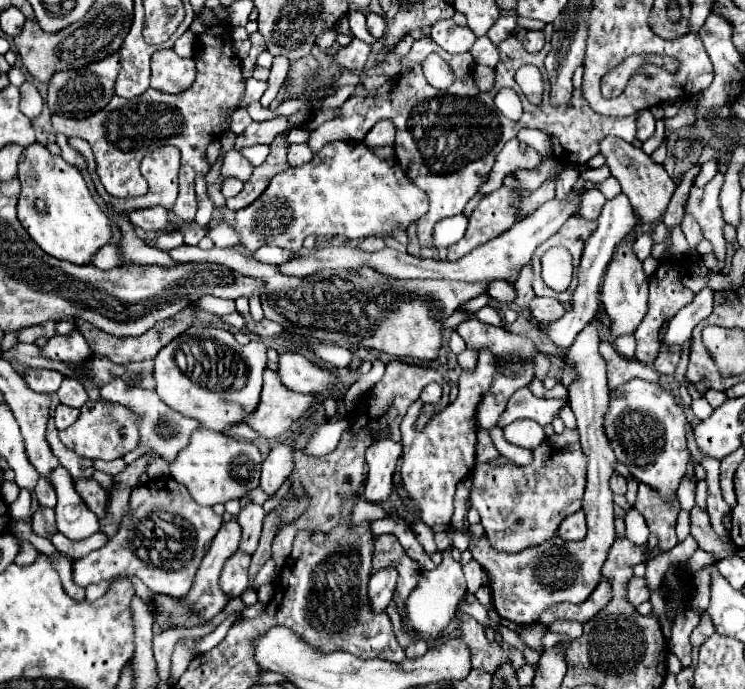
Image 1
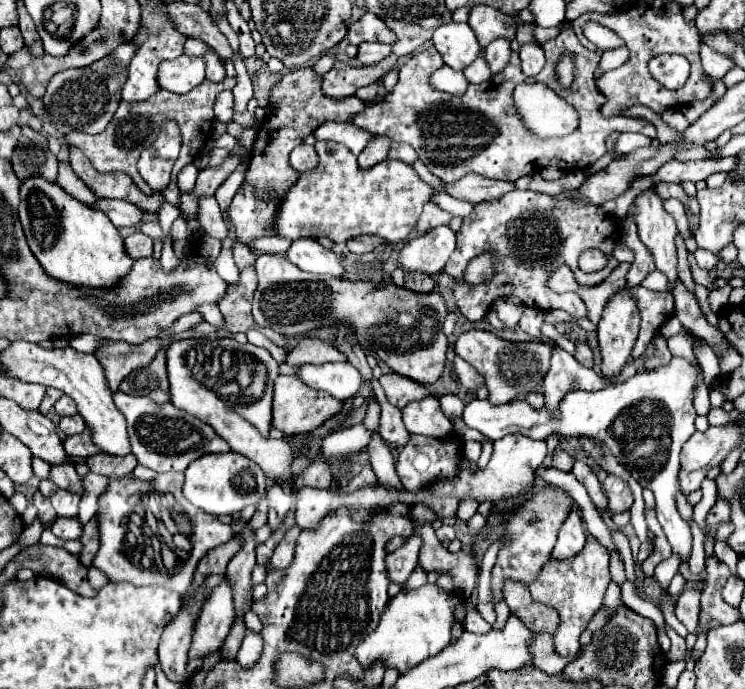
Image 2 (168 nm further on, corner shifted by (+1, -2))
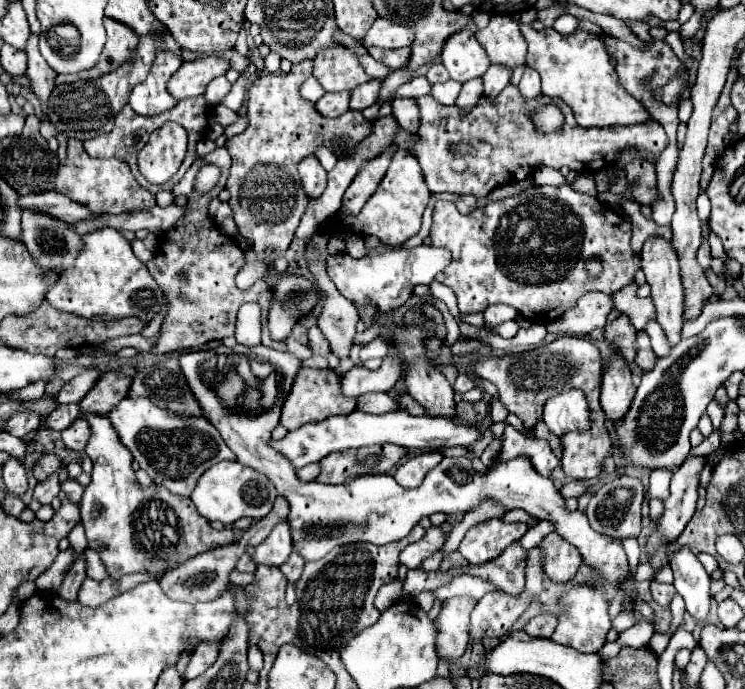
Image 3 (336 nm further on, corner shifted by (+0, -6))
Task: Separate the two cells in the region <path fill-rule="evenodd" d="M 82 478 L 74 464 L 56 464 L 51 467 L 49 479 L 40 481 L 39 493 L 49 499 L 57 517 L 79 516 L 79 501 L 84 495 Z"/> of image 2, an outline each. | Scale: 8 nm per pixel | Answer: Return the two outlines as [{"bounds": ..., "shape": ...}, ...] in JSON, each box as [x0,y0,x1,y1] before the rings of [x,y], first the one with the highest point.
[{"bounds":[49,463,84,496],"shape":[[[64,463],[51,467],[49,481],[52,481],[60,489],[75,492],[76,495],[82,496],[84,495],[82,478],[77,473],[74,464]]]},{"bounds":[38,479,81,517],"shape":[[[49,479],[40,481],[38,486],[39,493],[49,499],[53,511],[56,511],[57,517],[77,517],[79,516],[79,501],[81,496],[75,492],[60,489]]]}]

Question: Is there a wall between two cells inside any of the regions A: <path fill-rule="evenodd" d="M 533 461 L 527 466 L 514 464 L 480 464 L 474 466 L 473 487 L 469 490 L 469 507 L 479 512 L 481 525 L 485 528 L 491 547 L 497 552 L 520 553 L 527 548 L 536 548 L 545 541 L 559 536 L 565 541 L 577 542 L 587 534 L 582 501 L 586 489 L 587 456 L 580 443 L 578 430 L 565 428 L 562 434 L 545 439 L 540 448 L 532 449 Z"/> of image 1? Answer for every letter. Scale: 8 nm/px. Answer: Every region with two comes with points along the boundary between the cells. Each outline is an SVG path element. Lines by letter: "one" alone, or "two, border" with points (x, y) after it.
A: two, border (581, 510), (579, 509), (567, 516), (560, 523), (557, 529), (558, 535)

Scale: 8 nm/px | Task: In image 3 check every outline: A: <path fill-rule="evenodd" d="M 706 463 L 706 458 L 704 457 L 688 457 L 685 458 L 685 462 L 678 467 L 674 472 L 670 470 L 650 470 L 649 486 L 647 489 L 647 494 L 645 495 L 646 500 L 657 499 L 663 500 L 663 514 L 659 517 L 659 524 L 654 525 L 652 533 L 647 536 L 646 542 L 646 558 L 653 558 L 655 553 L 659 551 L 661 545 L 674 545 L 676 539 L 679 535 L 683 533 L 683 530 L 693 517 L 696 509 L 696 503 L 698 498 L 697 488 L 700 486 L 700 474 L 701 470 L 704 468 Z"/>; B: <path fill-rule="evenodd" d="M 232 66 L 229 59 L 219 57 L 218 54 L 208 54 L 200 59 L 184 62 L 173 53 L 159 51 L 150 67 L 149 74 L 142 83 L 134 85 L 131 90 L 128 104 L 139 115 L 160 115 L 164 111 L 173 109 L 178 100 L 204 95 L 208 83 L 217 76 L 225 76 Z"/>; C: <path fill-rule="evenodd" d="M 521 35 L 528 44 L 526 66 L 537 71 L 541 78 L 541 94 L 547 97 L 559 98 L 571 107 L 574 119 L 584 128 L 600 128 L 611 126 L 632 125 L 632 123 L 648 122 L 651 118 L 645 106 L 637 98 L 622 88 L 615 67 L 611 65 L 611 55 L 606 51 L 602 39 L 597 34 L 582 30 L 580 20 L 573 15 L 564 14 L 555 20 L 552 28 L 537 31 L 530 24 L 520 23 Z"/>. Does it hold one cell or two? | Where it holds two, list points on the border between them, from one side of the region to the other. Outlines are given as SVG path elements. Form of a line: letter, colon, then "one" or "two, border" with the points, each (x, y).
A: two, border (673, 472), (669, 482), (669, 494), (663, 500)
B: two, border (184, 62), (166, 82), (167, 89), (178, 99)
C: two, border (552, 28), (564, 34), (580, 29)

